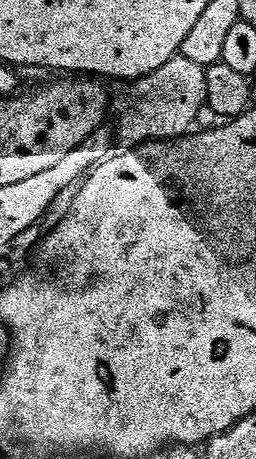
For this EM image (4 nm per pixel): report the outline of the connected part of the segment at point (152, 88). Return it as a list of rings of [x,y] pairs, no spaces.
[[[179,54],[153,73],[129,83],[116,108],[119,141],[125,147],[137,148],[149,142],[171,141],[185,137],[205,109],[207,98],[206,69]]]

